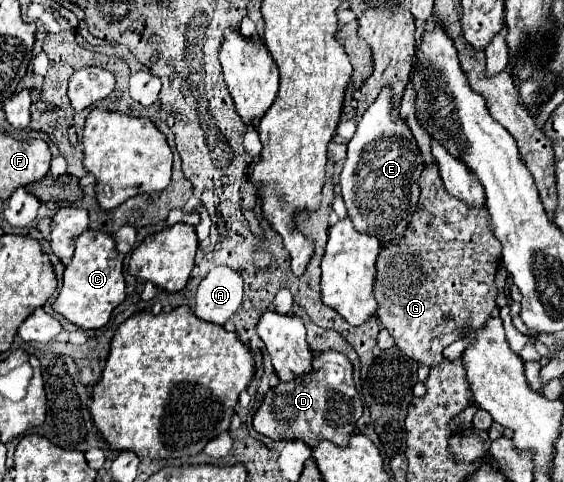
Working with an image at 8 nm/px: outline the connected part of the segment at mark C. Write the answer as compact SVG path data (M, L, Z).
M87 229L77 237L77 249L71 263L63 273L63 287L53 303L53 311L63 315L67 321L81 329L99 329L103 327L113 309L125 299L125 279L123 263L117 257L115 241L109 233Z

